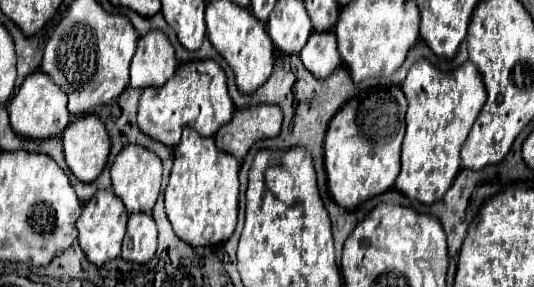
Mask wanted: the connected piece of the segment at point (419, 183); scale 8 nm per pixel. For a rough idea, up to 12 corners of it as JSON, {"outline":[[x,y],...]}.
{"outline":[[424,58],[408,112],[394,188],[432,204],[460,170],[486,102],[472,62],[458,82]]}

